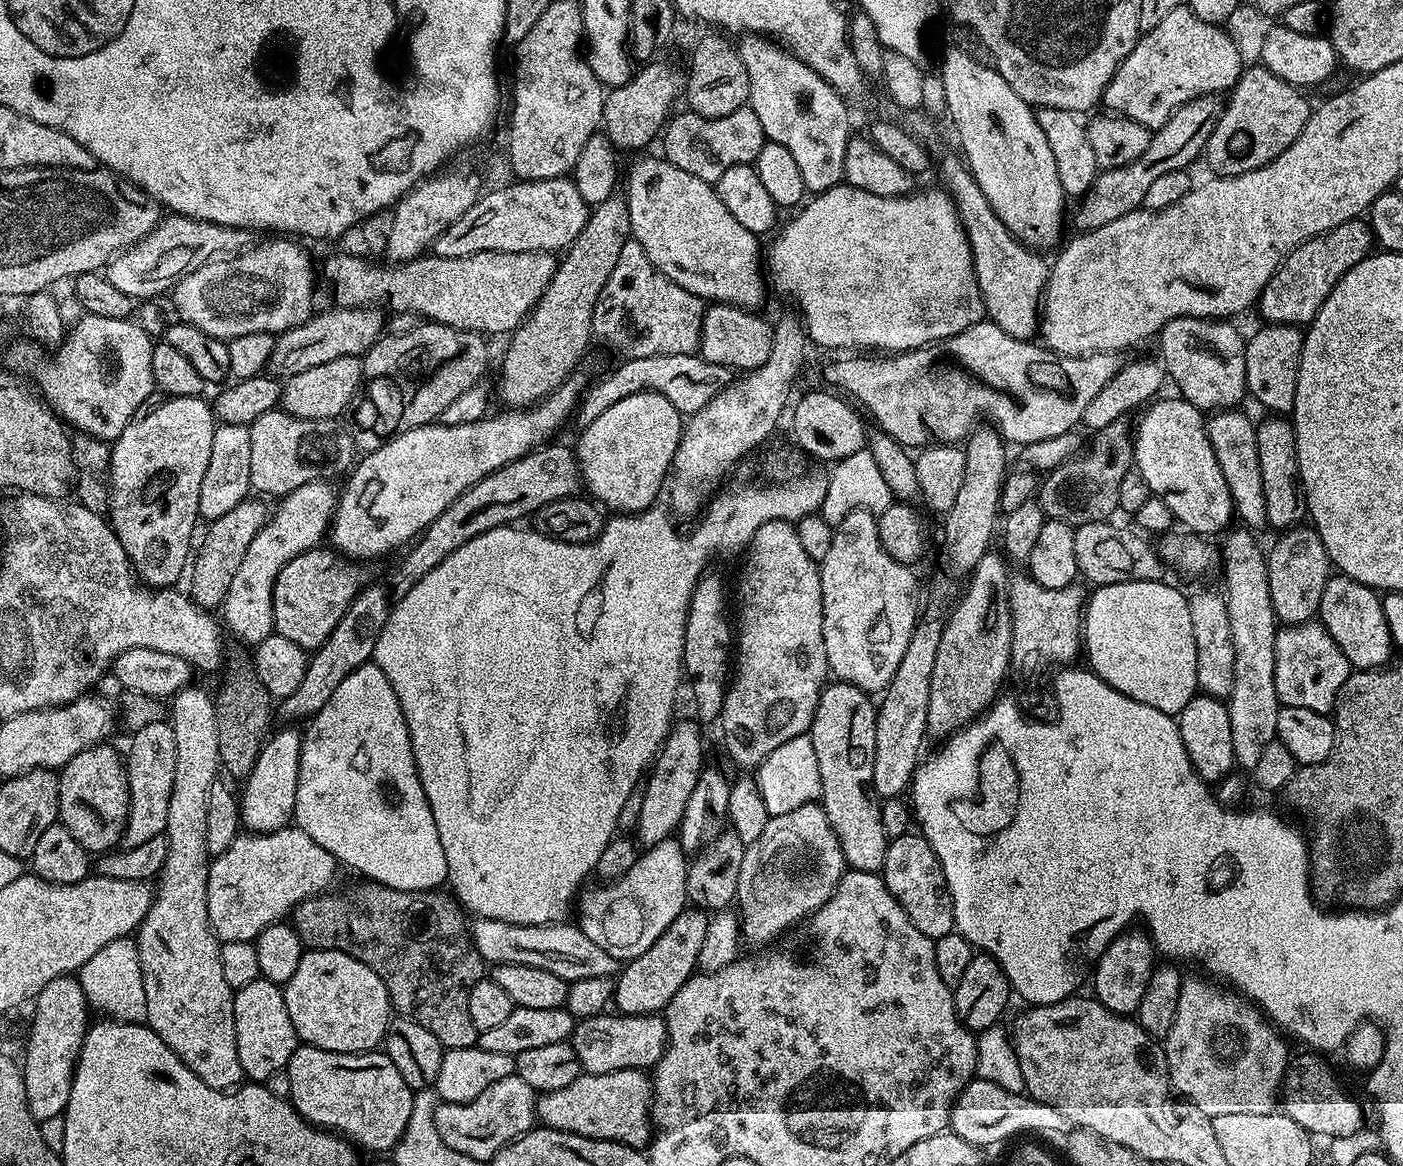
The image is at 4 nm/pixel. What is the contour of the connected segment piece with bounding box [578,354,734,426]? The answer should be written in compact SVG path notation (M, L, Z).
M658 354L650 358L627 358L619 361L621 364L617 368L612 368L601 380L596 380L592 385L587 385L582 399L578 404L578 420L580 424L587 425L598 418L614 402L622 402L622 398L630 398L630 394L639 392L657 392L662 394L662 398L667 398L685 417L694 415L706 402L710 402L714 397L728 387L734 380L733 369L722 366L721 364L711 364L706 362L704 357L697 354Z

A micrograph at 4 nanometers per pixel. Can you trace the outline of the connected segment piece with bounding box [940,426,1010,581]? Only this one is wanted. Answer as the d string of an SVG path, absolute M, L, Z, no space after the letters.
M995 427L976 428L968 436L968 444L963 445L964 457L966 458L966 474L962 474L962 487L958 489L958 498L954 501L954 506L950 506L948 512L943 513L944 520L944 541L940 546L940 562L942 570L946 577L954 580L963 581L978 566L978 562L993 547L992 535L998 532L998 517L1001 515L1000 490L1004 485L1004 478L1009 471L1008 452L1004 449L1006 440L1003 435L1000 436Z

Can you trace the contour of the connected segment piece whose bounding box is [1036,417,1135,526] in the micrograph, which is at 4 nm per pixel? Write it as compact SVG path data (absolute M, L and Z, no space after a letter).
M1120 417L1110 426L1097 429L1088 450L1086 448L1080 455L1069 457L1068 461L1045 475L1036 500L1047 519L1079 526L1090 521L1108 520L1113 513L1117 513L1118 485L1135 463L1135 445L1130 437L1132 430L1128 422L1125 417Z

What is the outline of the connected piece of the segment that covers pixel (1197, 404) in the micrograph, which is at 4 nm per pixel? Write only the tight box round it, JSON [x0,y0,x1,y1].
[1158,316,1246,410]

